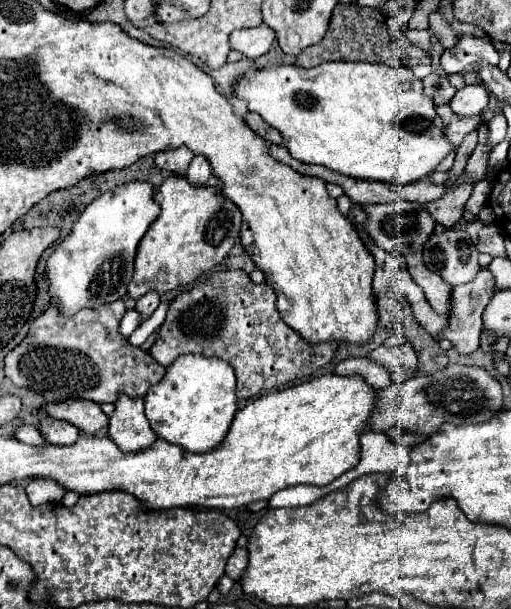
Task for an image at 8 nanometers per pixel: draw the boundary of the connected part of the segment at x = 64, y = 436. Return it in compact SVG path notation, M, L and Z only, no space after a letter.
M49 416L49 418L43 418L37 428L39 428L41 436L43 436L49 444L61 444L61 446L73 444L73 442L77 440L77 436L79 436L79 430L77 430L73 424L69 424L69 422L65 422L65 420L51 418L51 416Z

